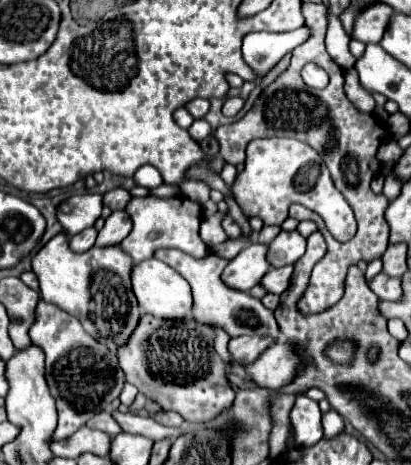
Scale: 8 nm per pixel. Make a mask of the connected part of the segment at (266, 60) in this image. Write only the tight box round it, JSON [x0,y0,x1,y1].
[243,27,307,79]

